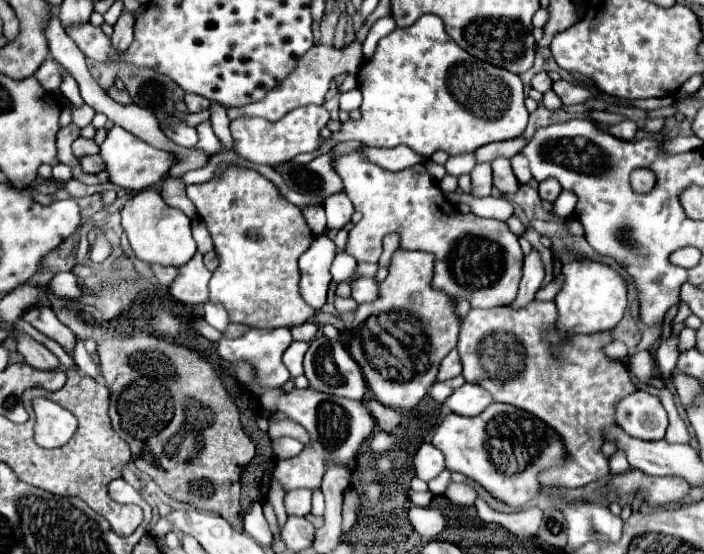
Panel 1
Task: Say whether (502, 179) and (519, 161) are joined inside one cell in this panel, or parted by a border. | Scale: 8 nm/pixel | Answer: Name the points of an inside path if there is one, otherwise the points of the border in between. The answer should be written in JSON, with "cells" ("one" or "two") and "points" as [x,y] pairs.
{"cells":"two","points":[[510,158],[513,173],[515,174],[516,180],[520,183],[520,185]]}

